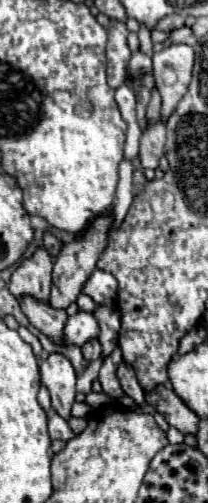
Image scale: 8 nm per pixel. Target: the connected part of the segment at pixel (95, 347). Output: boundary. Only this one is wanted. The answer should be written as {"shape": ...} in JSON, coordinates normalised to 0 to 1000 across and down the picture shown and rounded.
{"shape":[[[452,674],[452,678],[423,678],[423,682],[394,690],[394,702],[404,702],[404,714],[413,714],[413,718],[462,718],[462,714],[481,714],[481,706],[490,706],[490,690],[481,690],[481,682]]]}

